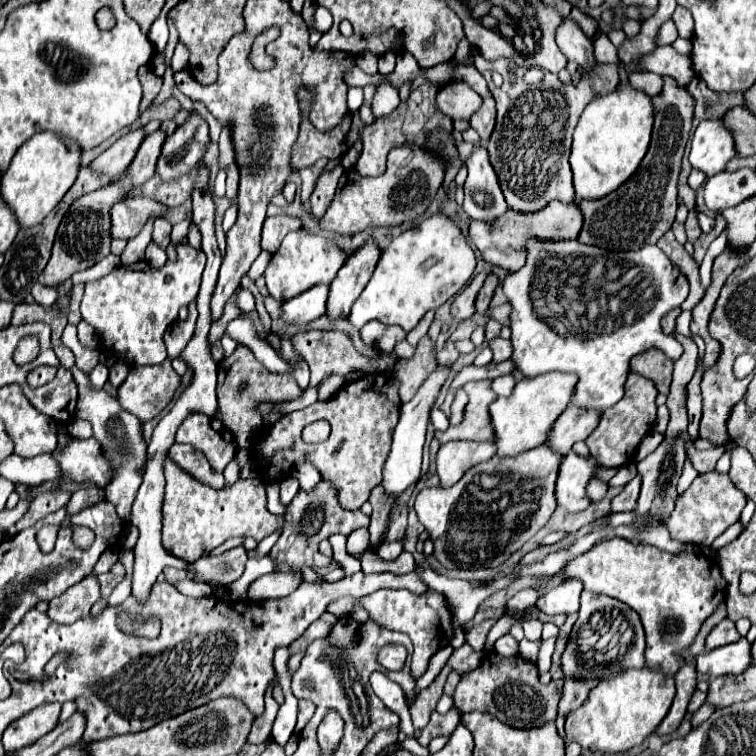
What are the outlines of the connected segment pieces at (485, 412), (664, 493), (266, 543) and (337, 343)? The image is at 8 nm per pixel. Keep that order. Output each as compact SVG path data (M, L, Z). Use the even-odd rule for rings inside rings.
M491 381L467 383L463 387L469 395L469 405L465 409L463 425L449 427L445 433L435 433L441 443L449 441L495 441L495 431L491 429L489 405L497 399L491 391Z
M677 435L673 439L663 439L661 445L637 465L637 471L643 477L641 495L637 501L639 513L661 511L661 513L669 515L673 511L673 507L675 507L675 485L677 485L677 479L683 471L683 463L685 463L685 437Z
M275 531L275 533L269 535L267 539L263 539L263 541L257 545L255 551L249 551L249 555L265 555L265 553L269 553L271 547L277 543L277 539L279 539L279 531Z
M299 331L291 337L293 349L307 361L311 369L311 385L319 385L321 379L329 375L347 375L349 371L363 371L363 373L391 373L395 367L395 353L383 353L375 359L361 355L347 333L343 331Z

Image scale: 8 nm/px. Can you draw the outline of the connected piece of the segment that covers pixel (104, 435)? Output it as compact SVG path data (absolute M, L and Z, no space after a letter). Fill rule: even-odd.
M73 365L71 369L73 373L73 379L77 383L77 389L79 389L79 401L77 401L77 417L89 421L93 425L93 437L101 443L103 447L103 453L107 457L107 461L117 469L117 475L113 477L113 481L107 485L105 489L105 497L109 503L115 505L117 509L117 515L129 523L129 515L131 515L131 505L135 501L135 493L141 485L141 473L137 471L139 465L145 461L147 457L147 443L143 439L143 427L141 427L141 421L123 411L119 401L115 397L111 397L109 393L105 393L103 389L93 389L91 387L91 381L89 377L77 367Z

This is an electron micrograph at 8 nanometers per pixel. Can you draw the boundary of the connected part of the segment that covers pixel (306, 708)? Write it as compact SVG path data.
M301 699L299 701L299 715L297 715L297 727L295 727L295 733L301 733L303 727L307 725L307 721L313 717L315 713L315 705L311 701L305 701Z

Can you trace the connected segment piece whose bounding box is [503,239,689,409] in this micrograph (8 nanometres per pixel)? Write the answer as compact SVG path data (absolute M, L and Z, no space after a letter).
M533 239L529 243L525 267L517 273L509 273L503 281L503 291L513 305L511 341L515 351L511 361L523 377L529 379L547 371L575 373L579 383L571 403L587 409L609 409L625 395L631 357L643 353L643 349L661 349L673 361L683 355L681 343L661 331L661 317L681 307L689 295L689 281L677 265L671 265L657 245L645 245L639 251L625 253L625 259L629 259L637 271L631 277L631 295L617 295L617 309L599 309L593 315L569 315L561 307L559 291L555 291L555 277L563 271L569 273L569 267L573 267L577 259L603 255L603 249L579 241Z

